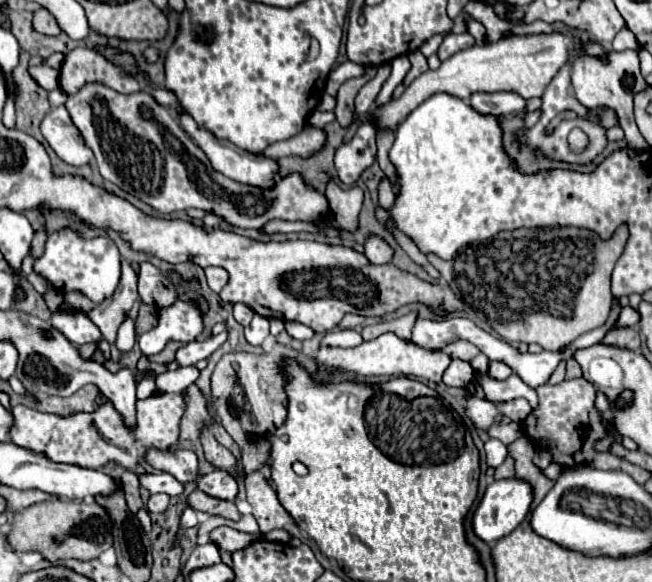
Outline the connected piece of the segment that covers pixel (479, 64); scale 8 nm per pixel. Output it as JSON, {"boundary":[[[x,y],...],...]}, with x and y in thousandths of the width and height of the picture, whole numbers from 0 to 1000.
{"boundary":[[[787,60],[775,64],[762,74],[744,74],[744,77],[725,77],[713,88],[698,91],[695,98],[683,101],[673,119],[646,125],[612,170],[597,170],[597,177],[575,184],[566,191],[566,208],[575,215],[578,225],[597,222],[606,225],[609,215],[640,184],[646,174],[658,170],[667,160],[689,160],[695,167],[707,167],[710,174],[719,170],[722,160],[741,156],[741,160],[762,160],[762,156],[787,156],[799,163],[802,170],[830,167],[839,143],[848,136],[848,129],[860,119],[876,84],[897,81],[903,95],[925,98],[928,84],[916,70],[891,70],[876,60]]]}

